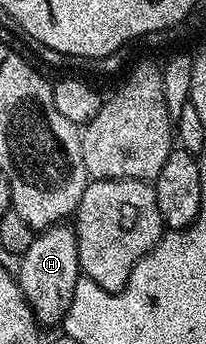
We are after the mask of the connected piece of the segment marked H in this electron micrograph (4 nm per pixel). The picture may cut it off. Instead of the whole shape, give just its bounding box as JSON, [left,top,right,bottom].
[17,224,81,328]

